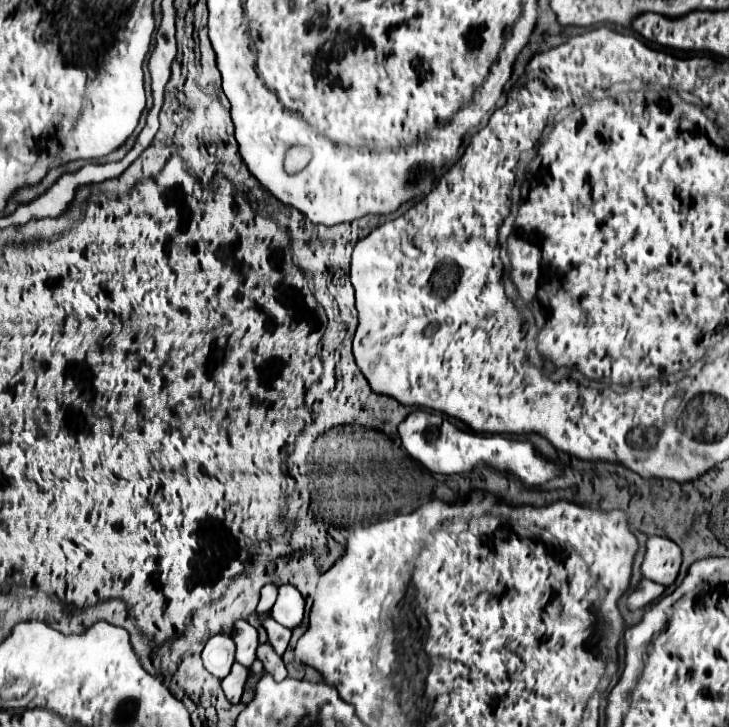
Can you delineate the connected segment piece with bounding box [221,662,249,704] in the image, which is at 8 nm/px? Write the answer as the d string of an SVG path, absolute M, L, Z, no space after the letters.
M235 662L233 668L231 668L231 672L229 672L229 676L221 680L223 692L225 692L225 696L227 696L227 700L231 704L239 704L241 702L241 694L243 694L243 686L245 686L247 674L249 674L249 670Z

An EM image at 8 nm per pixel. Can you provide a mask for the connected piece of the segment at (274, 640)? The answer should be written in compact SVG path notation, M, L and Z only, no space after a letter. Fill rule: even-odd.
M265 618L263 622L265 630L267 630L267 636L269 636L269 644L275 648L275 652L279 656L283 656L283 652L287 650L287 644L289 644L289 638L291 638L291 630L281 626L279 622L275 622L273 618Z

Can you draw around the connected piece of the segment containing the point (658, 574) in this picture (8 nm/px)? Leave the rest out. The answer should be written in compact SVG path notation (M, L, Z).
M649 536L643 564L641 564L641 576L647 580L661 582L663 586L669 586L675 582L681 566L681 548L663 536Z

